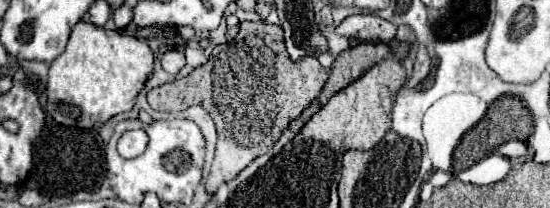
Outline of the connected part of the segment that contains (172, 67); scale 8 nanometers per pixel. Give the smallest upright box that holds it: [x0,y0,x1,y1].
[161,50,185,74]

